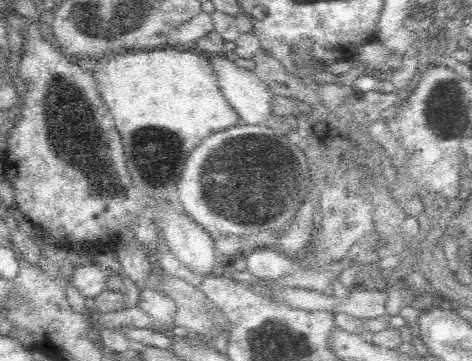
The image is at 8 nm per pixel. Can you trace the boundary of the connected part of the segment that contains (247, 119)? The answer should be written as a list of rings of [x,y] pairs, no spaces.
[[[224,52],[222,54],[212,54],[210,64],[212,64],[214,74],[218,78],[218,86],[224,94],[224,98],[230,102],[232,110],[238,114],[240,124],[244,124],[244,126],[262,126],[274,116],[274,104],[272,104],[274,94],[270,92],[268,84],[264,84],[252,70],[244,70],[244,68],[236,66],[232,54],[224,54]]]

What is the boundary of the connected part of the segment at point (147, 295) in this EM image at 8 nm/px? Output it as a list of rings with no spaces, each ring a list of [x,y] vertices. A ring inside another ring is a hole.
[[[142,288],[138,308],[142,308],[148,314],[148,318],[152,318],[152,324],[162,324],[162,326],[166,326],[166,324],[172,326],[174,324],[176,304],[164,292]]]

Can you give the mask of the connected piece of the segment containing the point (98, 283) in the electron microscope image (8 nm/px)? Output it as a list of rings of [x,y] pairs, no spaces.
[[[104,262],[92,264],[92,266],[80,266],[74,270],[74,276],[70,278],[70,286],[78,288],[78,292],[88,300],[102,294],[106,282],[110,280],[110,270]]]

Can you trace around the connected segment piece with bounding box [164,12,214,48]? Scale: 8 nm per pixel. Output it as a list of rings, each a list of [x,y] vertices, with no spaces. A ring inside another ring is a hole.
[[[200,12],[192,20],[176,26],[168,36],[164,46],[176,46],[176,48],[192,48],[192,44],[200,38],[204,38],[208,32],[214,30],[212,16],[208,12]]]

